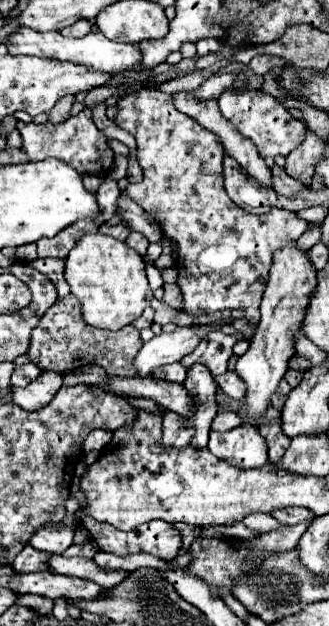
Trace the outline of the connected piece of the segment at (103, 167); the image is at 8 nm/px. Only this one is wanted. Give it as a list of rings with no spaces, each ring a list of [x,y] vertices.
[[[85,107],[79,115],[69,117],[67,121],[55,125],[55,123],[21,123],[17,121],[17,131],[21,133],[23,139],[23,151],[29,155],[31,161],[41,161],[41,159],[61,159],[63,163],[69,163],[69,167],[77,169],[77,173],[89,173],[89,175],[99,175],[99,173],[109,173],[113,165],[113,151],[107,143],[107,137],[95,127],[91,109]]]

